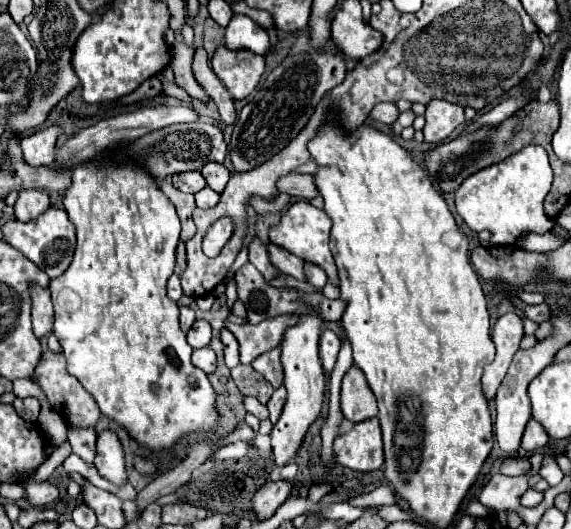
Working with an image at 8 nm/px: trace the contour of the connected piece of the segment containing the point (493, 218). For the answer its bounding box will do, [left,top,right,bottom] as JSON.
[455,145,555,245]

